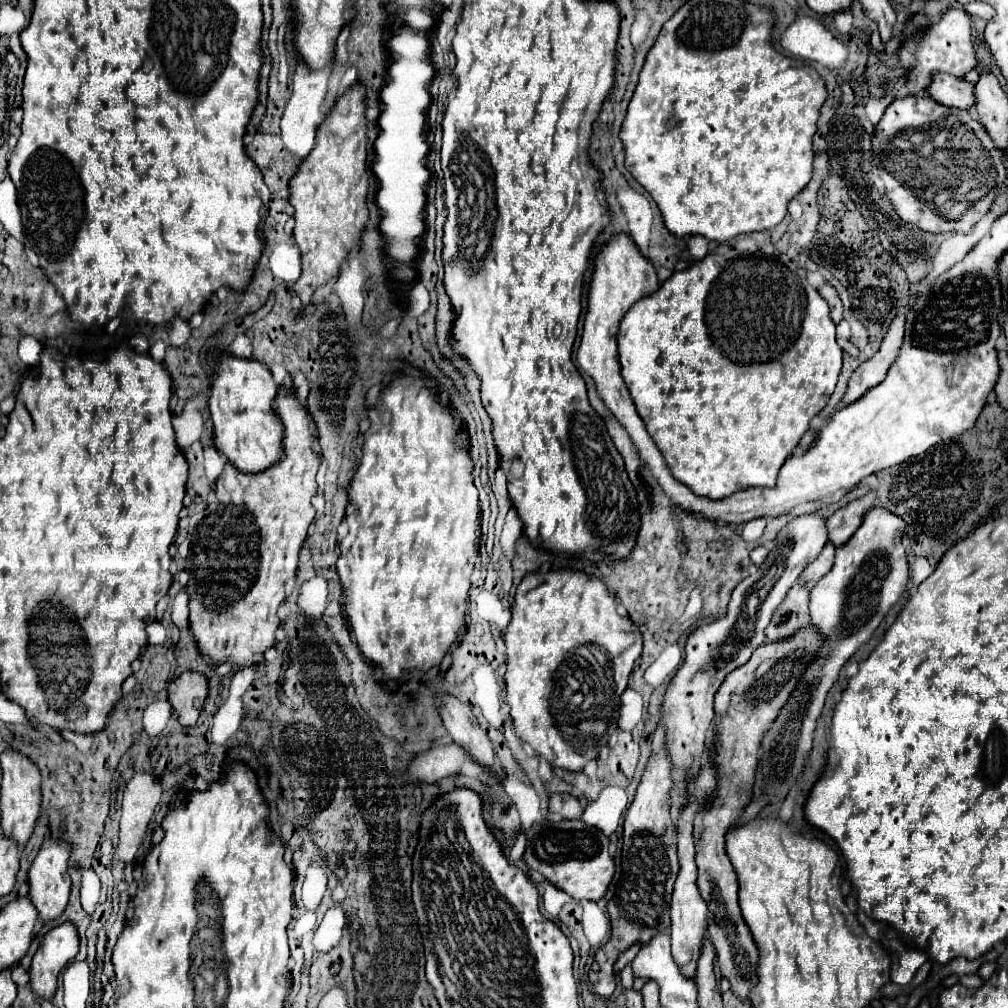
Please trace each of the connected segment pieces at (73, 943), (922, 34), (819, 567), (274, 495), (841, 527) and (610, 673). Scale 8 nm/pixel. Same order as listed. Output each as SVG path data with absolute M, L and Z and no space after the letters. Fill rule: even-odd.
M63 923L45 935L29 969L29 983L37 1001L53 999L59 971L77 955L77 949L79 937L73 923Z
M949 9L939 19L937 25L919 29L911 21L903 27L903 41L899 47L899 63L903 69L907 69L907 89L911 95L917 95L921 91L927 93L931 85L931 75L935 71L945 71L955 75L957 79L965 79L965 75L977 67L979 59L975 53L975 45L971 41L971 17L963 9Z
M827 541L825 547L823 547L823 551L819 553L819 557L805 567L805 571L801 573L799 581L805 583L805 585L809 585L809 587L813 587L821 577L825 577L831 571L831 567L833 567L833 555L835 555L835 545L831 541Z
M279 389L275 407L285 427L285 457L259 475L245 475L233 465L225 465L215 485L215 499L207 503L203 519L193 527L189 557L185 561L185 571L189 573L189 581L185 585L189 595L189 627L199 653L211 657L215 665L231 663L231 675L243 667L257 665L255 657L275 645L273 633L281 625L277 609L285 599L285 583L295 577L301 545L305 543L307 529L315 519L311 499L317 495L315 475L321 461L311 449L313 435L309 433L307 411L303 411L295 389L289 395Z
M869 491L865 497L847 503L845 507L837 509L829 517L829 539L839 547L851 539L851 535L859 529L865 513L873 507L875 491Z
M549 571L527 575L515 593L511 607L513 619L505 631L507 645L507 703L511 705L511 719L515 733L531 749L545 757L551 767L565 771L583 771L583 767L599 757L601 747L617 729L619 701L627 689L629 675L635 661L641 657L641 633L617 613L617 599L607 587L583 571ZM593 647L599 651L577 651Z

